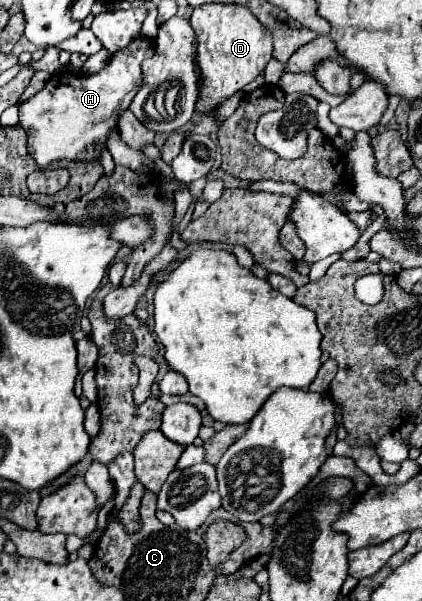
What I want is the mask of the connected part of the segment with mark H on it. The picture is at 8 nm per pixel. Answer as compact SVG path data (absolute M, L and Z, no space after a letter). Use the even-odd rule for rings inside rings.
M139 37L95 75L75 75L67 71L53 73L45 87L29 101L19 105L19 125L27 131L27 151L43 169L53 161L99 161L107 149L107 137L117 127L121 111L129 109L135 93L141 89L141 63L155 53L155 41Z

